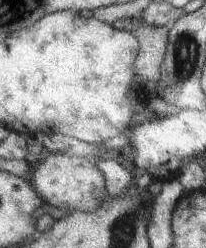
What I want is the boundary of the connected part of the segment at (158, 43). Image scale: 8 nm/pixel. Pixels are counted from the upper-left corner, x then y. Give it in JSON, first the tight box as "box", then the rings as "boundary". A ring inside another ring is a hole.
{"box":[113,19,170,80],"boundary":[[[125,19],[113,26],[118,30],[133,33],[141,43],[136,71],[144,80],[160,79],[160,65],[164,63],[170,27],[156,28],[149,21]]]}

